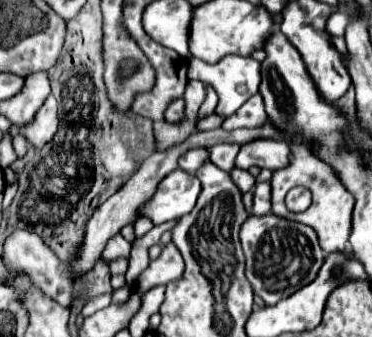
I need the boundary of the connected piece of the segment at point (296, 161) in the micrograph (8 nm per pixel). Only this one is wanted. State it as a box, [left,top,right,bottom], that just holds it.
[271,145,355,253]

